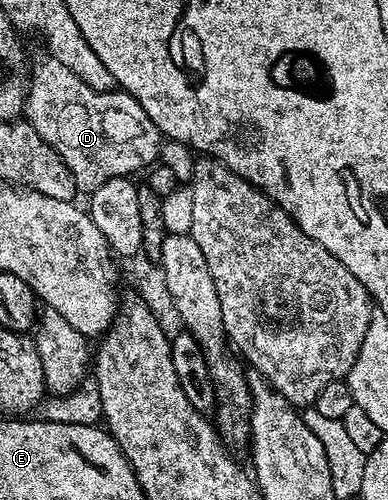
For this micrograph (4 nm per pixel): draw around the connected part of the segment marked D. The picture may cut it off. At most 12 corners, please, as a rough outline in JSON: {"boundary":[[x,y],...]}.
{"boundary":[[55,57],[24,109],[79,194],[159,160],[131,93],[101,93]]}

